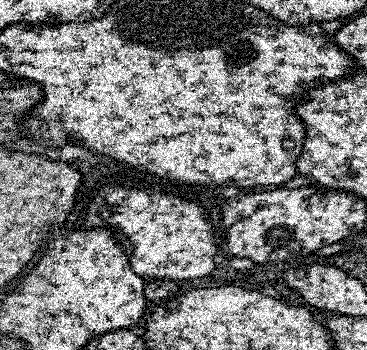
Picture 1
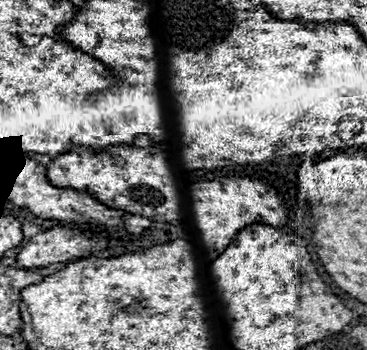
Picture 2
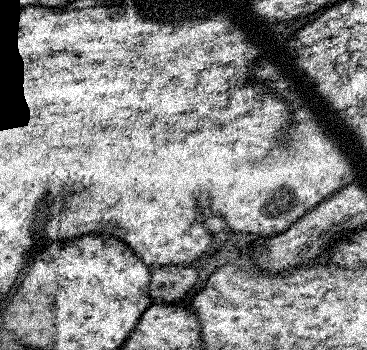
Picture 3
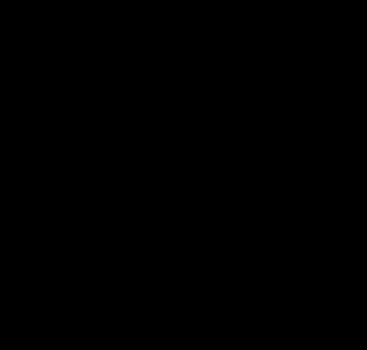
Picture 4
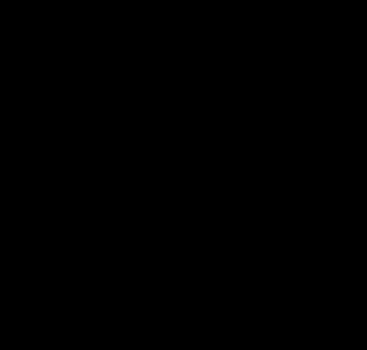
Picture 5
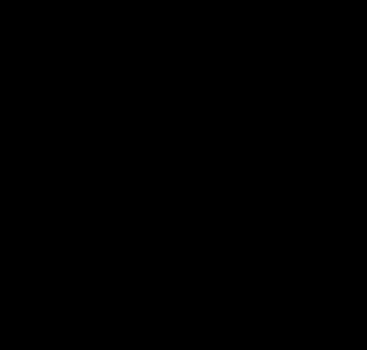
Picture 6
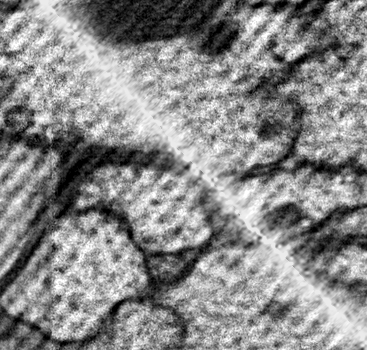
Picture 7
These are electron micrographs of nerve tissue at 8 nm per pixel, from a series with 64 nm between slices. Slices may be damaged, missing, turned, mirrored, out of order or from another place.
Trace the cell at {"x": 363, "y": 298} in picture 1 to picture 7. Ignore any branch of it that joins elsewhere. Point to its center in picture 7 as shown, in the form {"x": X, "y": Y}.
{"x": 355, "y": 265}

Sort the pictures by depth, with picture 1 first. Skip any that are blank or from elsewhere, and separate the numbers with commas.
1, 7, 2, 3

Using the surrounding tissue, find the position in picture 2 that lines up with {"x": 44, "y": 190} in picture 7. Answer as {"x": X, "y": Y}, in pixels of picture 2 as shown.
{"x": 308, "y": 203}

